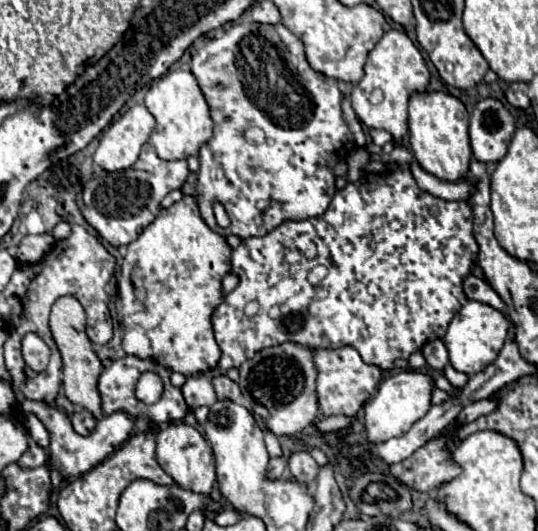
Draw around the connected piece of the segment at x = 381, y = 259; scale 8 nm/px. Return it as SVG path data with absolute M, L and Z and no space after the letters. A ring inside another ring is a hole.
M401 159L401 167L389 171L387 177L365 173L359 181L347 183L333 195L323 215L299 223L283 223L265 237L247 237L233 251L235 261L231 255L231 265L233 273L239 275L239 285L213 313L213 331L223 355L215 369L189 377L181 387L191 409L201 405L211 407L211 403L217 401L211 385L215 375L223 375L257 351L285 341L301 343L311 349L351 345L365 363L379 365L385 373L391 371L395 359L407 359L435 337L443 339L447 323L453 319L455 311L467 303L463 279L475 267L479 247L473 237L471 207L467 207L465 201L445 201L419 189L411 175L409 161ZM315 263L329 269L327 277L321 281L321 287L325 287L329 295L321 301L313 301L315 291L307 281L307 273ZM255 301L259 303L259 313L251 317L245 315L247 307L255 305ZM271 309L279 311L279 317L271 317Z

